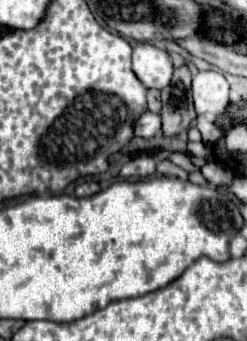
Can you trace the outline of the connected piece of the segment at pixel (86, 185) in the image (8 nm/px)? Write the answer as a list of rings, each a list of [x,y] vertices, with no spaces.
[[[82,182],[82,184],[76,186],[74,194],[76,194],[78,198],[84,198],[84,196],[92,196],[92,194],[96,194],[98,190],[100,190],[98,182]]]

